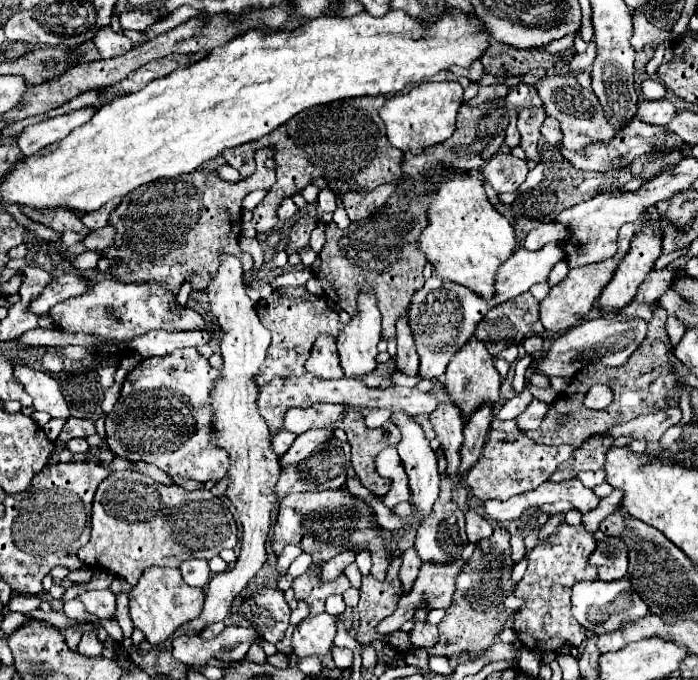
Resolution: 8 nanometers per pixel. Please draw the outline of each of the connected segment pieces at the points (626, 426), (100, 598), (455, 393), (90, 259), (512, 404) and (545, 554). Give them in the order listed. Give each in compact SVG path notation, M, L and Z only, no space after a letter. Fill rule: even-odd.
M668 408L664 412L656 412L656 414L648 414L648 416L638 416L630 422L622 422L612 426L608 432L604 432L602 436L606 438L620 438L620 436L630 436L634 440L644 440L648 444L658 442L660 436L664 434L666 428L678 424L682 418L680 408Z
M86 590L82 592L76 600L80 600L86 610L94 616L102 616L102 618L112 618L116 614L114 606L116 606L116 596L112 590L102 590L102 592L96 592L96 590Z
M474 336L466 342L466 346L462 346L462 350L458 350L458 354L452 358L452 362L444 374L444 388L446 388L448 396L452 398L452 402L460 408L460 414L464 420L470 418L486 402L498 402L500 384L502 384L502 380L494 368L492 356L484 348L484 344L478 342L478 338L474 338Z
M86 250L86 252L82 252L80 256L72 258L72 266L74 266L74 268L78 268L78 270L96 268L99 259L100 256L98 256L98 252L90 252L90 250Z
M526 386L520 394L516 394L512 400L508 400L502 408L500 408L500 412L498 412L498 418L500 420L510 420L510 418L518 418L526 408L528 408L528 404L532 402L532 394L530 394L530 388Z
M614 490L610 496L602 498L598 510L586 512L578 526L562 522L548 540L540 540L536 548L526 552L528 570L520 584L514 588L514 596L522 598L524 604L512 616L514 632L522 640L524 648L544 654L558 652L564 646L578 648L586 640L586 630L582 630L582 626L570 612L570 592L574 582L598 580L598 572L588 562L594 546L598 546L594 532L598 532L604 518L616 510L616 506L622 502L620 498L622 490Z

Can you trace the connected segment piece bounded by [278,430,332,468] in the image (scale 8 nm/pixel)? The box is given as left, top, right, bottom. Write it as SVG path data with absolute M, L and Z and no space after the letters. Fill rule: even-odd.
M310 430L310 432L304 432L300 434L290 450L286 454L282 454L278 460L280 460L280 466L286 468L286 466L296 466L298 462L302 462L304 458L308 458L318 446L322 446L324 442L328 442L332 438L332 432L330 430Z

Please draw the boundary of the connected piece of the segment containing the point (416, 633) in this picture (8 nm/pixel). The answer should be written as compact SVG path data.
M428 604L416 608L416 614L412 618L414 626L410 630L410 650L418 650L418 648L424 648L424 646L432 648L432 646L438 644L438 630L436 630L436 626L426 622L428 612L430 612Z

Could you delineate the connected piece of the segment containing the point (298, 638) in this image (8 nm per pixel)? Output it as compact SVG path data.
M328 612L318 614L314 618L302 620L292 636L292 646L296 656L318 656L322 658L334 648L336 638L336 622L338 616L332 616Z

